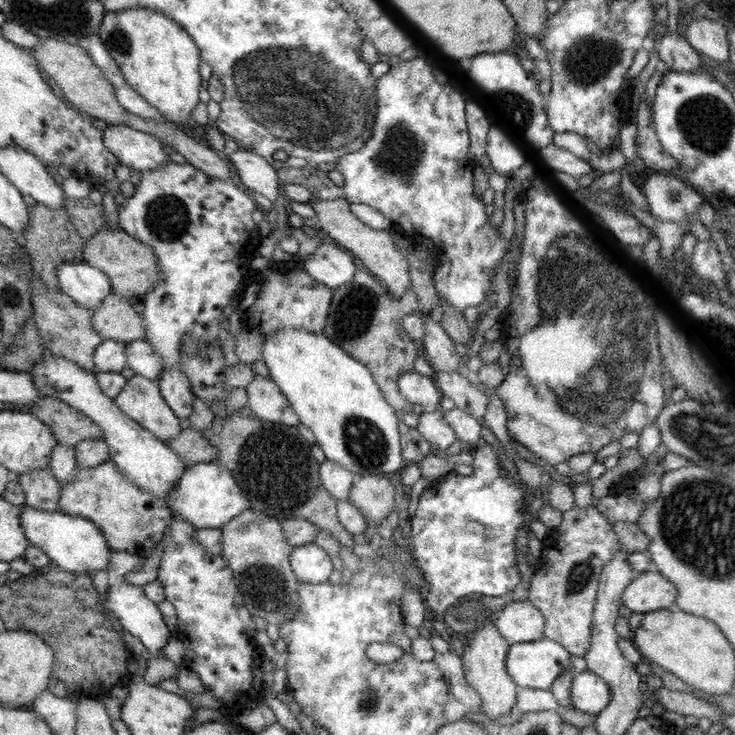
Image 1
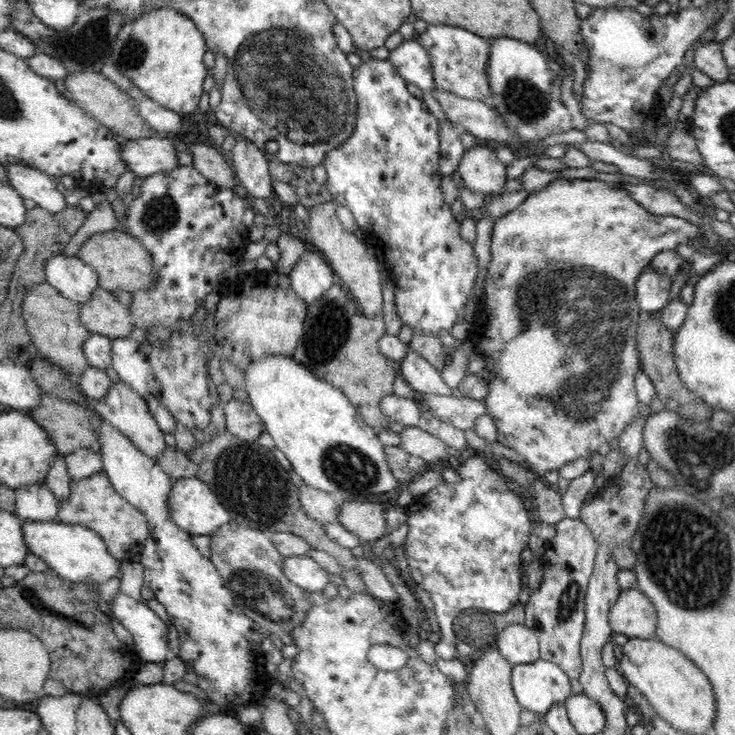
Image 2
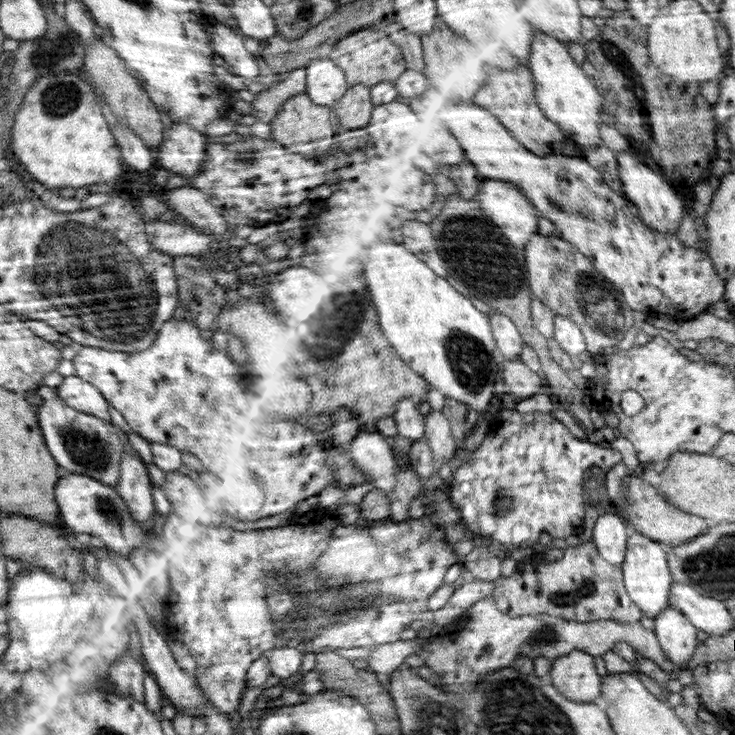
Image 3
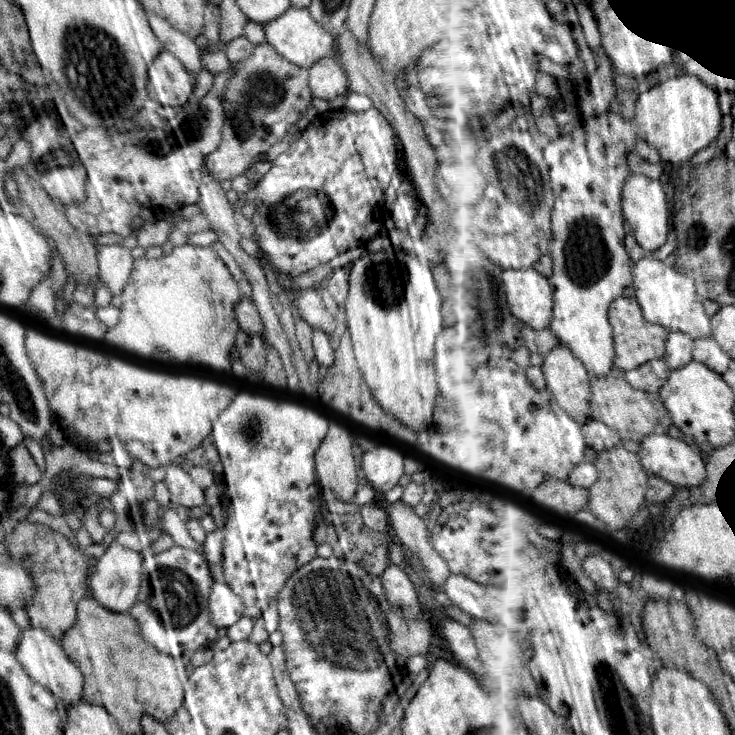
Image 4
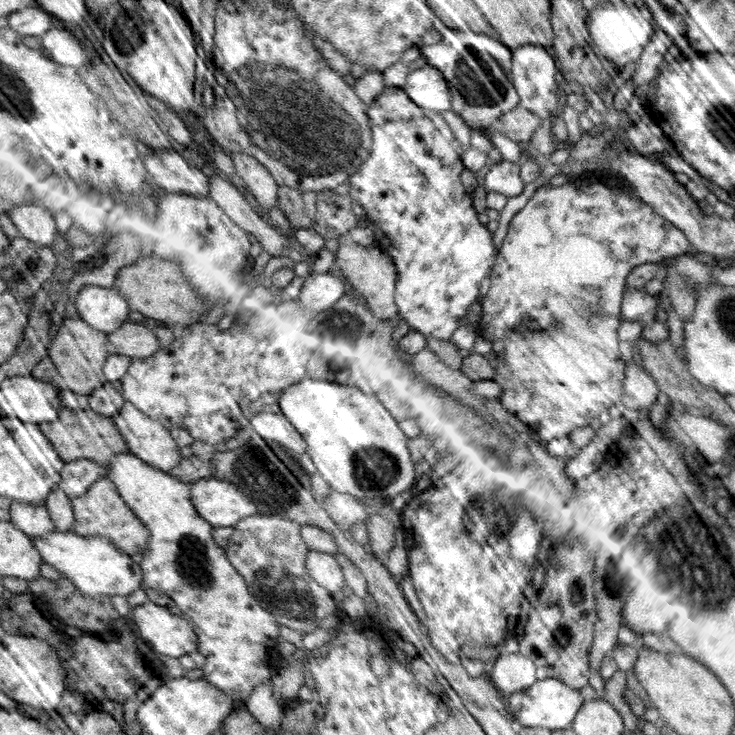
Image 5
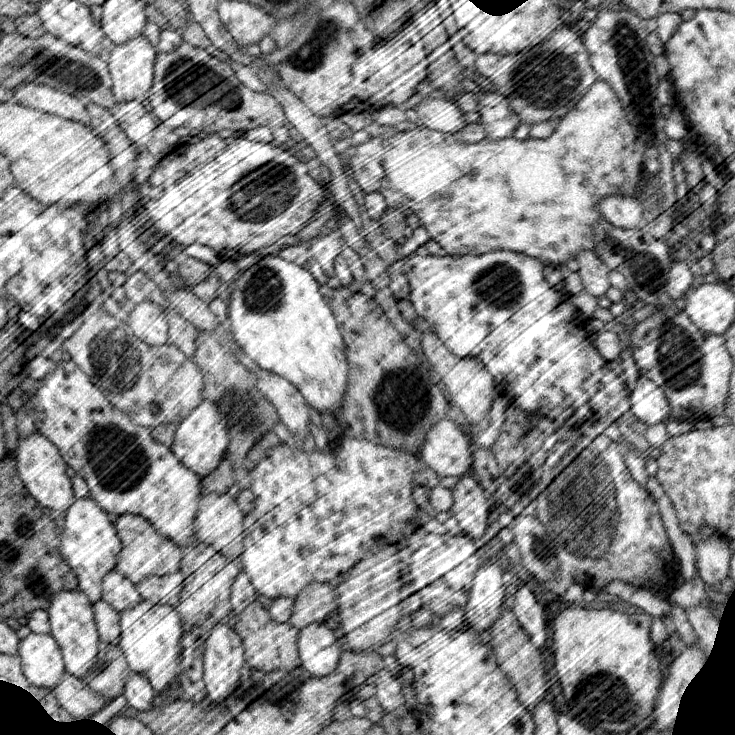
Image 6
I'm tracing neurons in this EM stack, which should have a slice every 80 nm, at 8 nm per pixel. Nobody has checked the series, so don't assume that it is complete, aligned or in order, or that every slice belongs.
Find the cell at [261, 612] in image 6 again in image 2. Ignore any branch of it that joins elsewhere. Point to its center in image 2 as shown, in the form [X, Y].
[55, 323]

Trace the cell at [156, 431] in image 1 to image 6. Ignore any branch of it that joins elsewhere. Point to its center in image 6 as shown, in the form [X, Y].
[216, 519]

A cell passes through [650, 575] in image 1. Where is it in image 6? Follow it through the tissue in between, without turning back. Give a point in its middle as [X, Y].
[247, 23]

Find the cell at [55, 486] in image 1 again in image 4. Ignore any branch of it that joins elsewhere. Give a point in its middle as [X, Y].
[705, 351]

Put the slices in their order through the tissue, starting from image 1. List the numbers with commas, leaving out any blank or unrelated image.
1, 2, 3, 5, 4, 6

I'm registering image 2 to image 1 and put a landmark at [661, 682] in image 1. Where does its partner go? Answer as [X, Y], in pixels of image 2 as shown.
[640, 709]

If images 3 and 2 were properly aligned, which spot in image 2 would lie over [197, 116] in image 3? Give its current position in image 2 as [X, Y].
[123, 168]

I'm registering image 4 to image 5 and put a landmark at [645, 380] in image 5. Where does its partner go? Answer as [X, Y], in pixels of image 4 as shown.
[108, 261]

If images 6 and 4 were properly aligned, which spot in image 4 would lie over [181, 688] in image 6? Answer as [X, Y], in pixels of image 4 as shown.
[712, 440]

